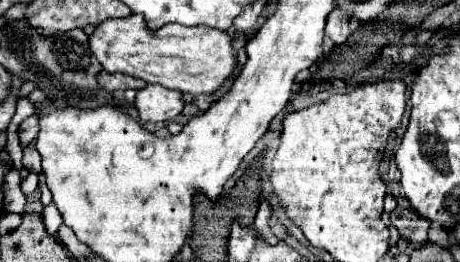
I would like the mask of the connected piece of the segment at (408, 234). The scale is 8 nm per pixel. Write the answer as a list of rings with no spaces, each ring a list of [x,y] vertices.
[[[394,209],[390,213],[390,219],[392,219],[392,225],[398,229],[400,237],[410,241],[412,245],[424,245],[428,241],[428,229],[430,229],[430,223],[426,221],[426,229],[424,229],[424,221],[412,213],[412,211],[402,211],[402,209]]]

